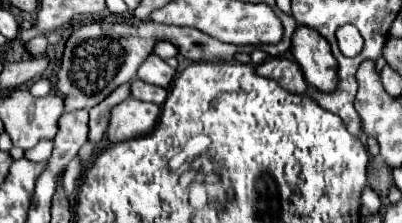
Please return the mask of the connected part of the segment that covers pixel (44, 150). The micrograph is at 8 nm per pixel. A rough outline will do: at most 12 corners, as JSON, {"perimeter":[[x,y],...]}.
{"perimeter":[[52,140],[26,150],[24,156],[42,162],[50,158]]}

